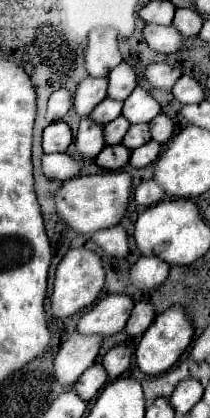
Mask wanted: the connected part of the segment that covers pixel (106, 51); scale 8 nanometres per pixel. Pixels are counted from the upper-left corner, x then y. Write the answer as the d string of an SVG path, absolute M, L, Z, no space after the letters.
M93 29L89 33L89 45L85 51L85 67L91 77L107 77L123 57L117 47L115 29Z

